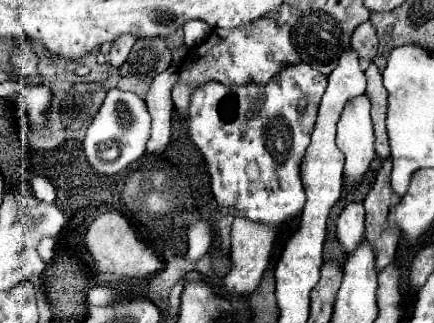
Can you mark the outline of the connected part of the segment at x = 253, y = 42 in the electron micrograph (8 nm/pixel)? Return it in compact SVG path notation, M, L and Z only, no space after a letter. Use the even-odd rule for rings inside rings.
M271 18L257 20L249 32L247 28L215 28L211 36L201 46L193 48L179 66L179 80L173 86L175 108L181 114L187 114L191 92L209 80L219 80L223 84L267 84L279 68L295 62L301 62L301 58L291 44L289 26L279 26Z

